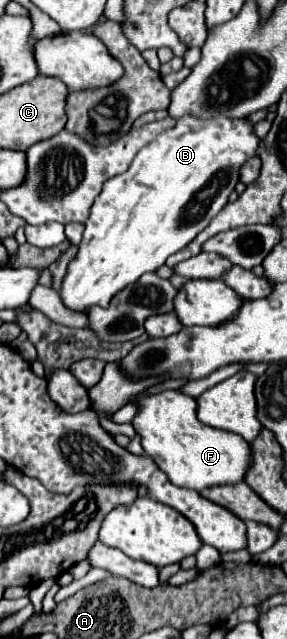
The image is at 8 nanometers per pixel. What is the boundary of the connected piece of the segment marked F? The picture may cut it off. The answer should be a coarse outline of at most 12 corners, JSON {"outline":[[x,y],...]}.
{"outline":[[138,397],[132,427],[170,483],[244,481],[250,445],[194,397]]}

